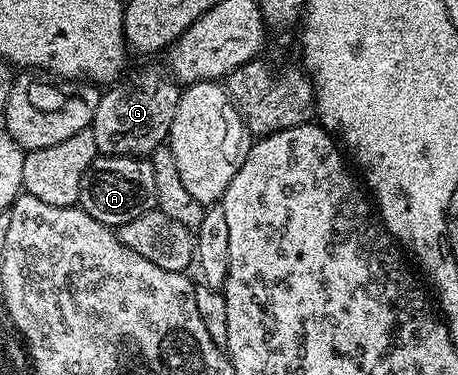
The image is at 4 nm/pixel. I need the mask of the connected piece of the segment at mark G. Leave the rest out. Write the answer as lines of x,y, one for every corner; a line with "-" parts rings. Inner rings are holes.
163,65
150,66
128,78
103,92
100,104
96,104
92,129
99,155
149,156
169,139
176,104
179,103
181,94
175,79

